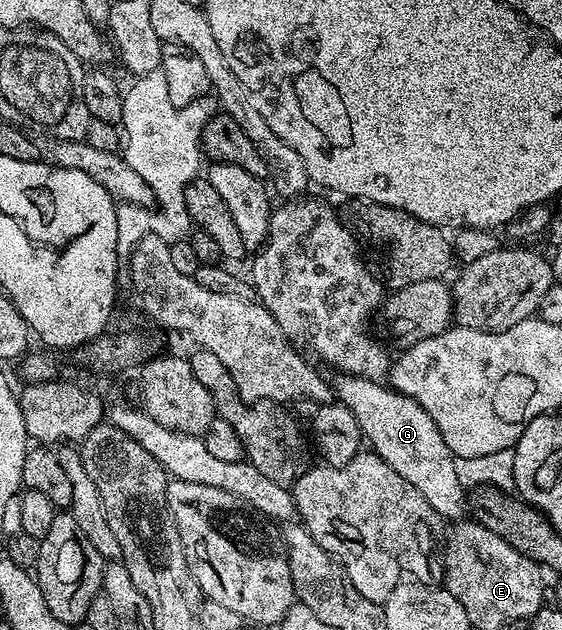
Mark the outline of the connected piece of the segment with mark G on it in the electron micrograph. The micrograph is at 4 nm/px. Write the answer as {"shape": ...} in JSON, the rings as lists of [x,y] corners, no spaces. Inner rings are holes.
{"shape":[[[344,374],[337,379],[333,386],[336,399],[351,410],[370,449],[415,486],[438,517],[452,522],[464,521],[469,512],[469,496],[455,470],[456,457],[443,442],[434,419],[413,399],[382,381]]]}

